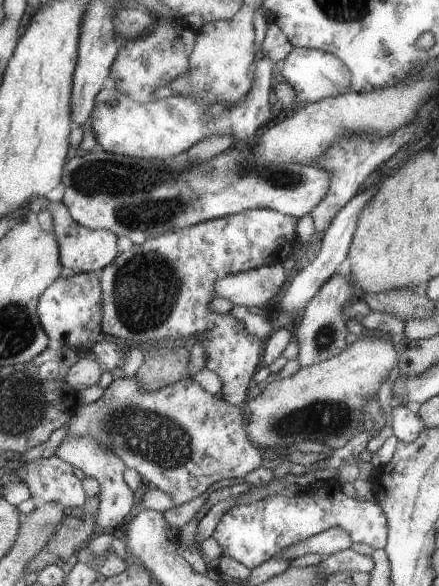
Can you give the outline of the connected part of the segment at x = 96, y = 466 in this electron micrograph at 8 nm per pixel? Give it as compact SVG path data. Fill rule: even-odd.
M71 435L63 439L55 452L63 461L71 463L75 468L81 469L85 475L95 478L100 484L100 508L97 517L97 528L110 533L120 531L129 519L133 507L135 507L135 492L125 481L123 473L127 469L126 463L118 456L105 449L105 445L97 443L93 437L79 437Z

